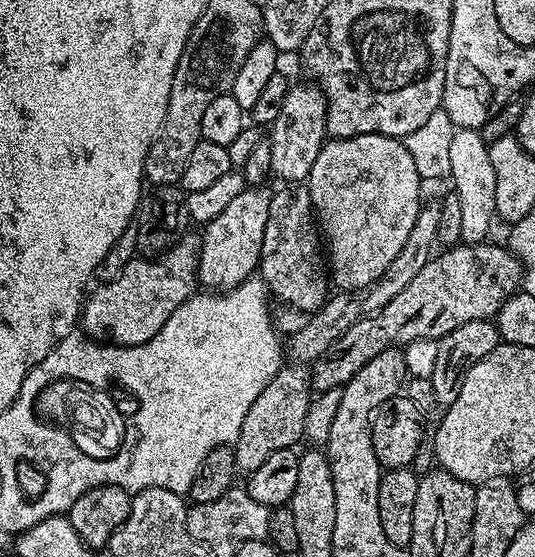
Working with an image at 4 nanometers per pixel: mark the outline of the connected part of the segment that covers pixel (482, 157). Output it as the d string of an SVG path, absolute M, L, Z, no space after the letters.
M460 127L453 133L449 148L450 182L461 201L463 243L482 243L488 238L491 226L497 223L495 198L497 197L497 180L493 174L493 161L489 161L489 144L473 127Z

